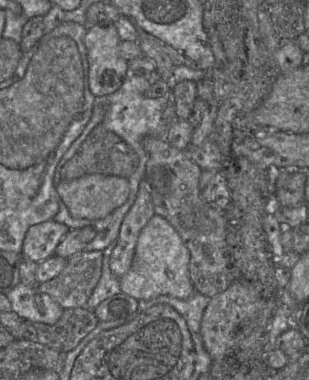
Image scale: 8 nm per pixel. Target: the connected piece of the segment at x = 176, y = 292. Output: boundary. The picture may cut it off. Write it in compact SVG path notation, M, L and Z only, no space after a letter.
M152 216L141 229L129 271L119 279L121 292L136 300L161 295L187 299L195 291L188 275L190 254L176 230L161 216Z

